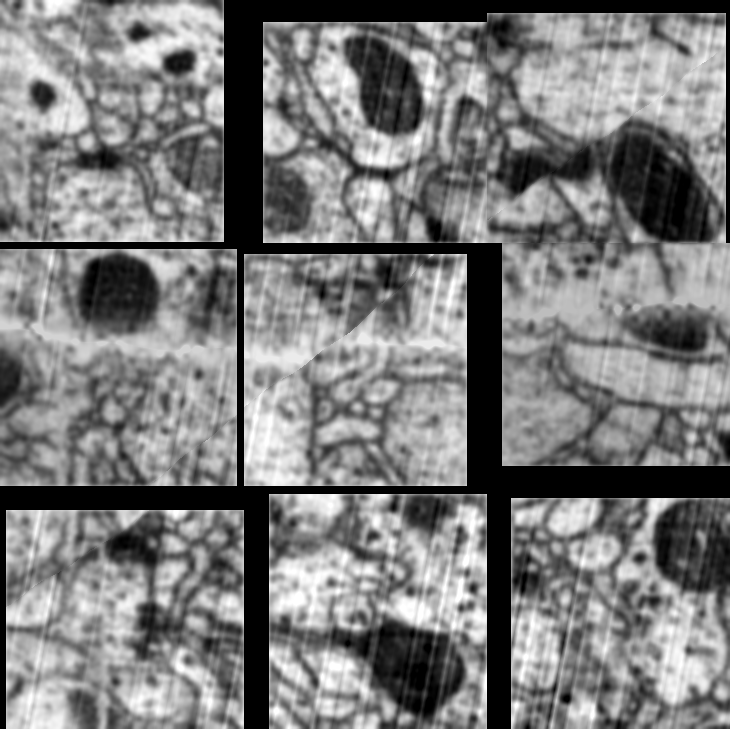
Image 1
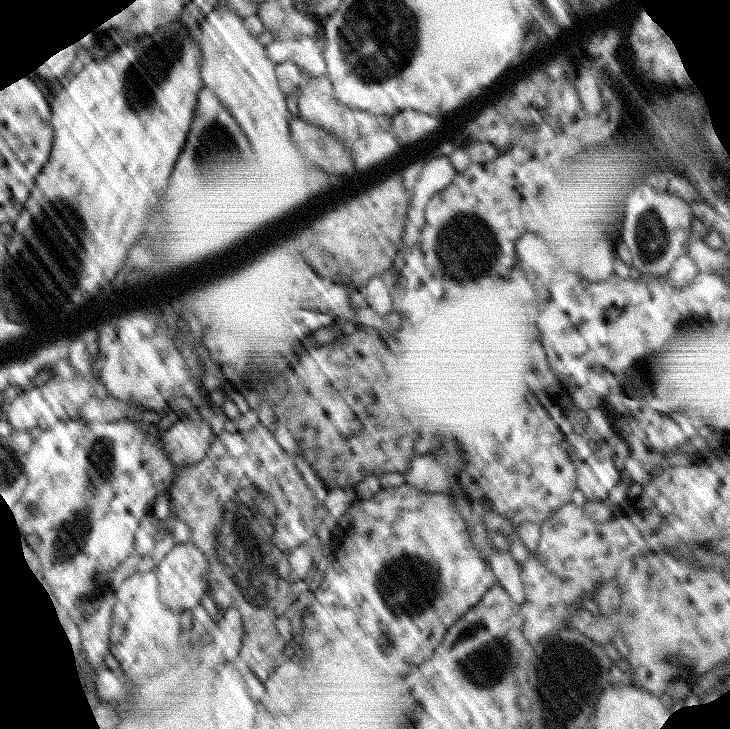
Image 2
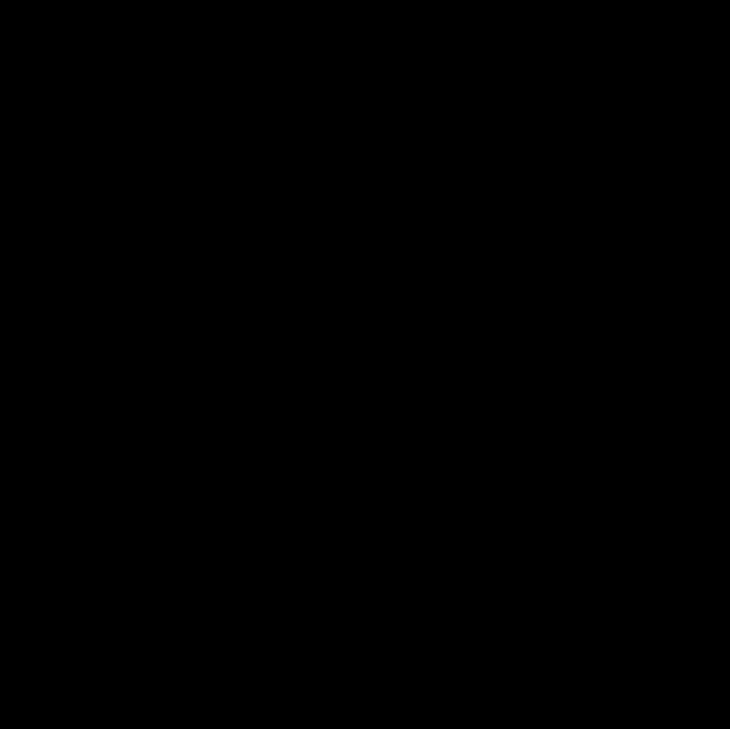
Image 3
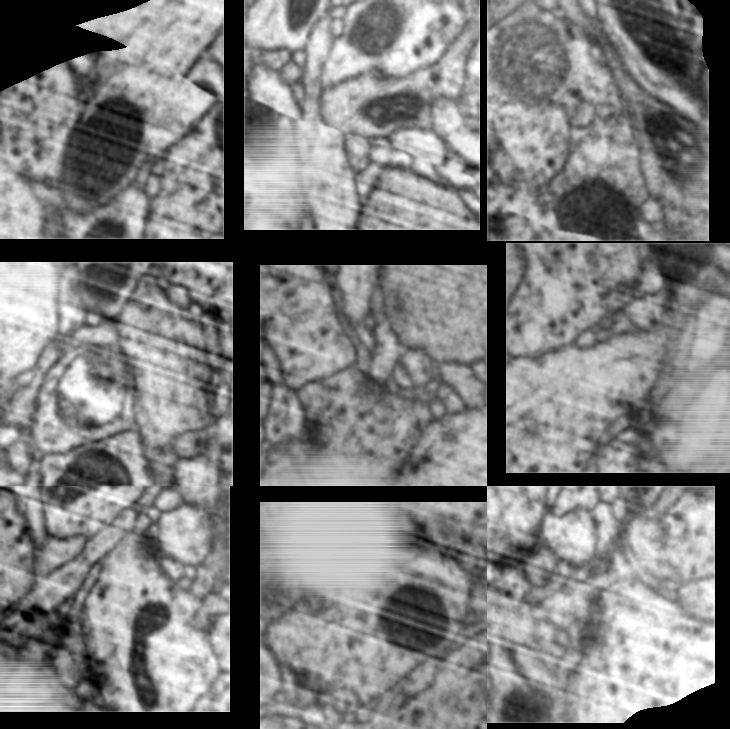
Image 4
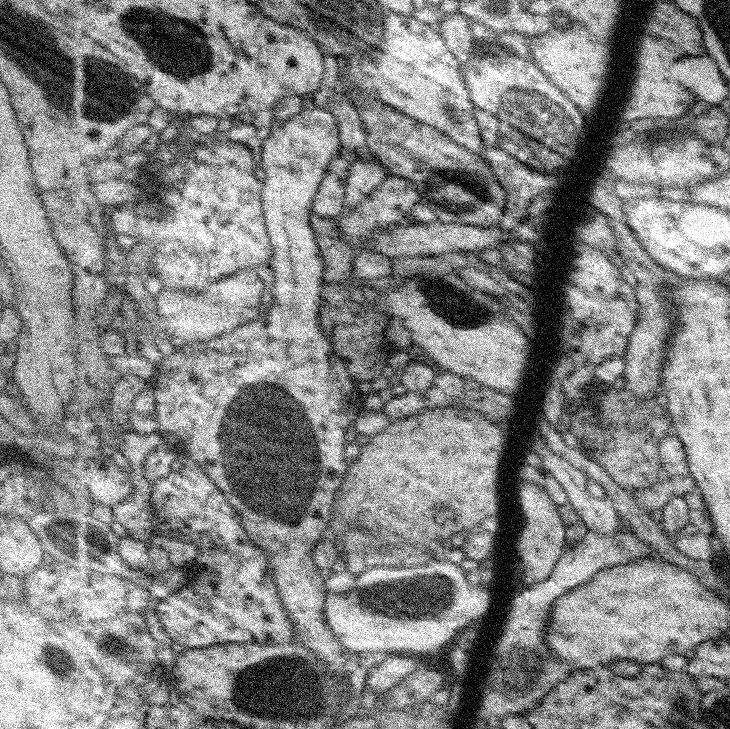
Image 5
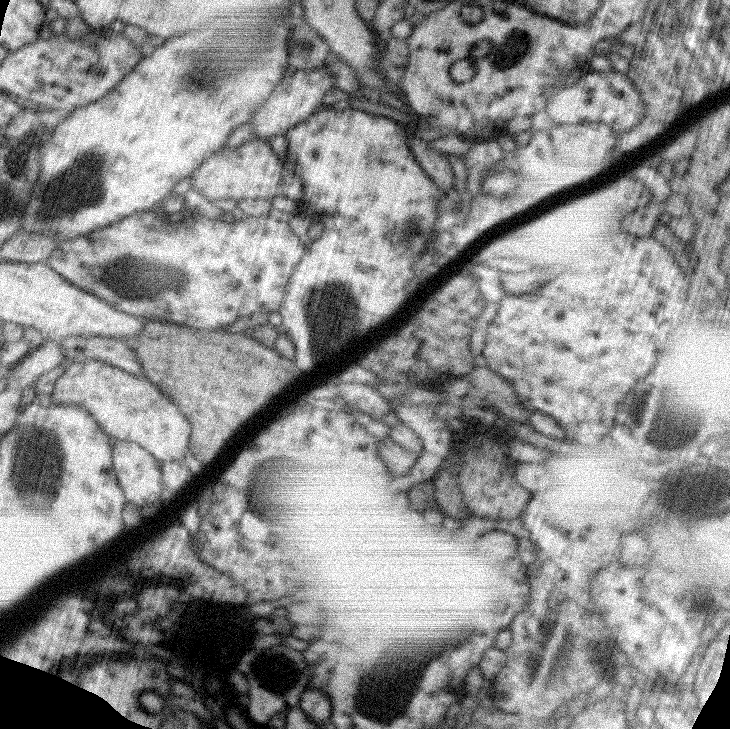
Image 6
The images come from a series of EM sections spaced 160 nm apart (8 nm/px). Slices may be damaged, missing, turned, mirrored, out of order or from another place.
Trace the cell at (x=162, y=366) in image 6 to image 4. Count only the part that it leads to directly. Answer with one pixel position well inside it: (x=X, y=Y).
(x=447, y=288)

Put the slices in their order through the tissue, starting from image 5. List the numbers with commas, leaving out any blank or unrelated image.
5, 4, 1, 2, 6

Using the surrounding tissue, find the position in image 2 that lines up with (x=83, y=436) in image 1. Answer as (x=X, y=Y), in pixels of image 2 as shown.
(x=562, y=563)

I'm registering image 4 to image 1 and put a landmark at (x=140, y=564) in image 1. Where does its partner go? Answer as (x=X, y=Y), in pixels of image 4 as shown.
(x=650, y=519)

